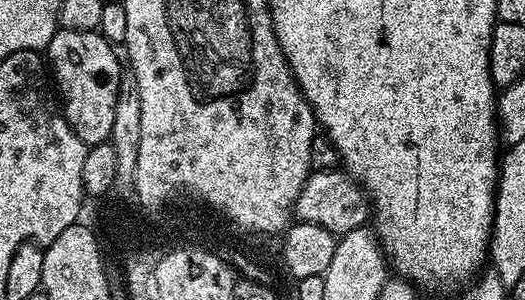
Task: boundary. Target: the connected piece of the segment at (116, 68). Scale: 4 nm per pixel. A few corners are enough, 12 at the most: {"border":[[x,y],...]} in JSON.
{"border":[[99,31],[46,49],[63,114],[89,146],[114,130],[122,71]]}

